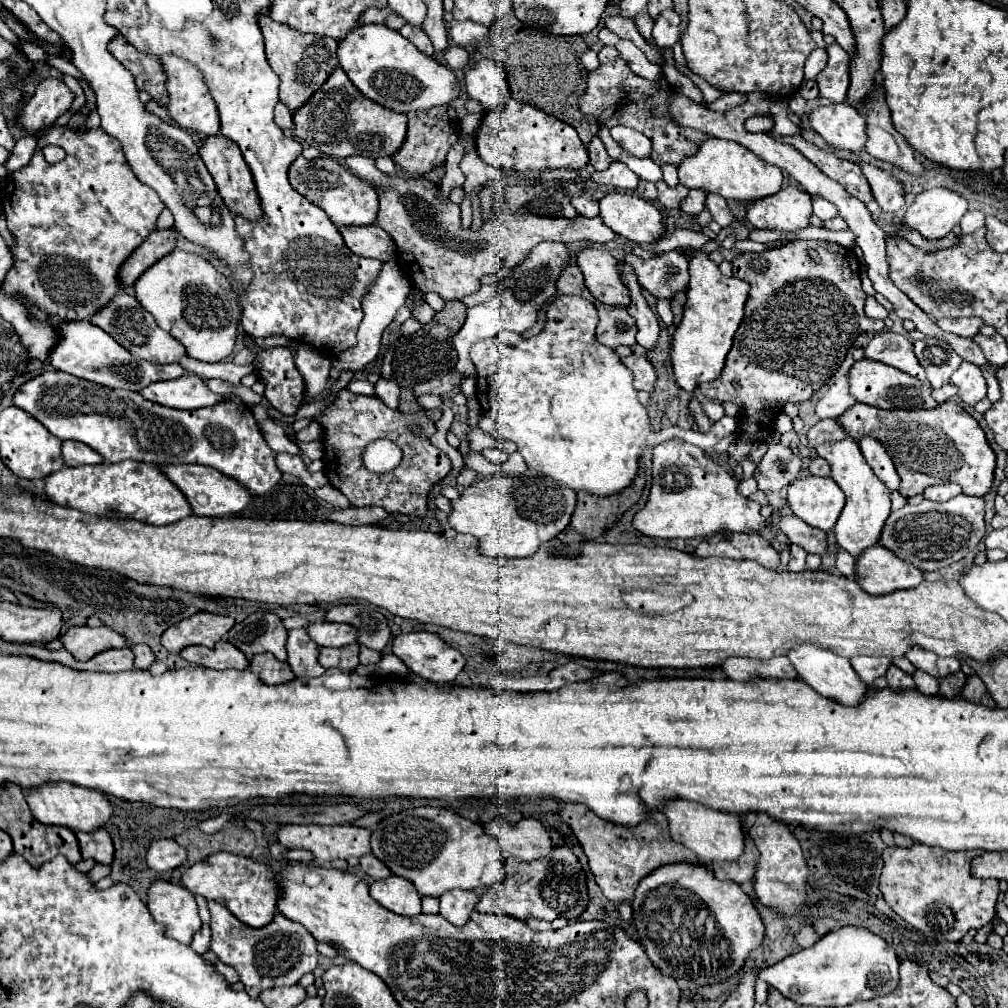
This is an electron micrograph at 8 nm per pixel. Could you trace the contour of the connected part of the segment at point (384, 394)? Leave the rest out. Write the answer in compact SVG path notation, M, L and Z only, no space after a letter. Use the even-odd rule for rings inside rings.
M380 378L378 384L374 386L376 388L376 396L390 408L398 408L398 398L400 398L400 386L396 380L386 380L386 378Z

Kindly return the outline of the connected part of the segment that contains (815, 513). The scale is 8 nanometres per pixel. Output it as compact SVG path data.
M808 476L788 488L788 506L808 526L828 532L844 508L844 492L832 478Z

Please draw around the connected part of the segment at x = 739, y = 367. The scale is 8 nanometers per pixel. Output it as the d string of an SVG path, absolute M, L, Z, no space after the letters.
M798 240L786 246L770 248L764 252L738 254L732 260L734 276L750 284L744 320L734 336L732 350L720 378L700 384L700 390L710 400L734 402L740 408L738 436L746 442L764 442L774 432L774 418L782 408L778 402L804 402L810 400L844 362L846 352L860 334L882 332L884 322L864 314L864 290L860 286L860 262L852 248L832 242Z

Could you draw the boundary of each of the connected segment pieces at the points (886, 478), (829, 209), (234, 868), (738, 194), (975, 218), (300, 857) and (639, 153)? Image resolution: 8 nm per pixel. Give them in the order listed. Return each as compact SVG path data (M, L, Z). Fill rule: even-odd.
M862 438L860 440L860 450L862 450L866 462L870 464L870 468L874 470L874 474L888 488L888 492L896 492L898 484L900 484L900 476L898 476L894 464L892 464L890 456L882 448L882 444L876 438Z
M812 196L814 198L814 214L820 218L820 220L830 220L830 218L836 218L838 216L838 210L834 204L826 202L824 198L820 196Z
M228 852L212 854L206 860L196 862L194 866L190 866L182 876L182 884L192 894L200 894L206 900L218 900L240 922L244 922L252 928L262 928L262 926L270 924L274 914L278 914L276 904L282 898L278 876L268 864L252 860L252 858L228 854Z
M720 138L706 140L694 156L682 162L678 174L680 174L680 184L688 188L700 188L716 194L722 192L726 200L740 200L740 202L754 202L772 196L782 188L784 180L782 170L778 166L764 162L762 158L758 158L754 152L740 146L738 142L720 140Z
M968 210L962 218L962 234L976 232L984 226L984 212L982 210Z
M286 850L284 852L284 858L294 860L294 862L304 862L304 864L310 864L312 862L312 854L306 852L306 850Z
M614 126L610 130L610 134L630 156L636 156L636 158L650 156L650 140L642 132L626 128L626 126Z

